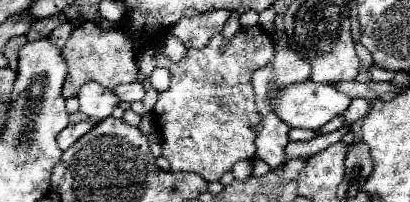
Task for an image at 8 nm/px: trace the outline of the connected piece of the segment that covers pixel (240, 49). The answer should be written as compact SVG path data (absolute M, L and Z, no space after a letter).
M260 26L240 28L238 34L228 40L222 32L214 34L204 48L188 48L184 60L172 62L162 50L154 54L156 66L166 66L172 74L172 84L166 92L160 92L158 102L154 106L154 118L162 136L162 156L170 162L172 170L196 172L206 182L218 182L220 176L240 160L248 160L254 156L256 146L254 140L262 126L260 114L254 104L254 90L250 86L252 72L266 66L274 54L274 44L270 36Z

